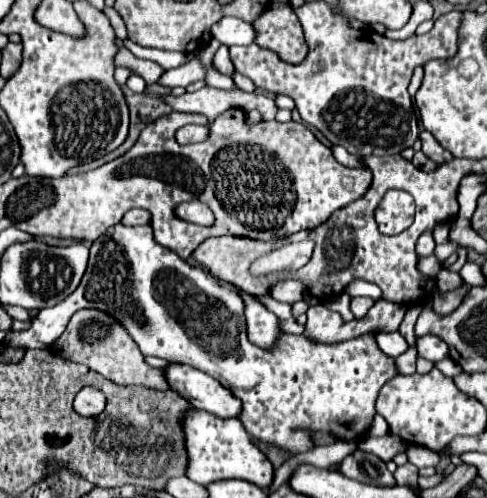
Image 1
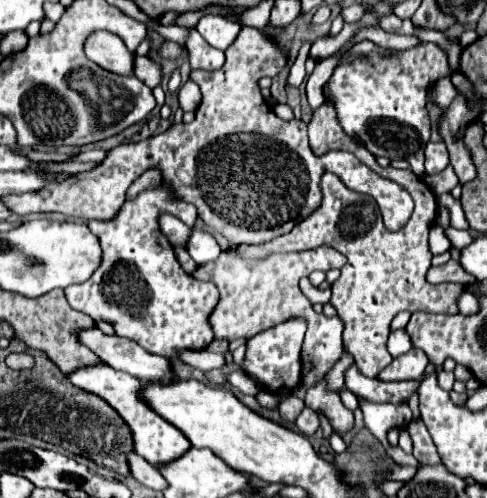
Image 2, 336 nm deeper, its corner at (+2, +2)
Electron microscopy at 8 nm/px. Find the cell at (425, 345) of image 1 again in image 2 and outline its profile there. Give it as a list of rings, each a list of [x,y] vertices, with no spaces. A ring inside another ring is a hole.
[[[410,350],[408,354],[394,358],[390,366],[384,368],[384,372],[380,372],[378,380],[384,382],[400,382],[400,380],[420,380],[420,376],[424,374],[424,368],[428,364],[428,358],[424,356],[424,352],[420,350]]]

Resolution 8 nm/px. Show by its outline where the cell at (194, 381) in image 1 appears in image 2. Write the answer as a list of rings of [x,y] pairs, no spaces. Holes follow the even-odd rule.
[[[98,328],[80,330],[78,342],[90,348],[104,364],[128,372],[130,376],[136,376],[142,382],[148,380],[172,380],[174,372],[170,370],[170,364],[164,356],[156,356],[146,352],[142,346],[138,346],[134,340],[122,338],[122,336],[108,336],[100,332]]]

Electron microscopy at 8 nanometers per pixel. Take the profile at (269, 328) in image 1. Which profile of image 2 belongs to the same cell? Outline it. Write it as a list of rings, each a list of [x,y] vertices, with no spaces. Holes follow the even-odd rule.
[[[160,214],[158,220],[160,220],[162,232],[166,234],[166,238],[168,238],[174,246],[186,246],[186,240],[188,240],[188,236],[190,236],[190,228],[188,228],[184,222],[180,222],[180,220],[178,220],[176,216],[172,216],[172,214]]]

